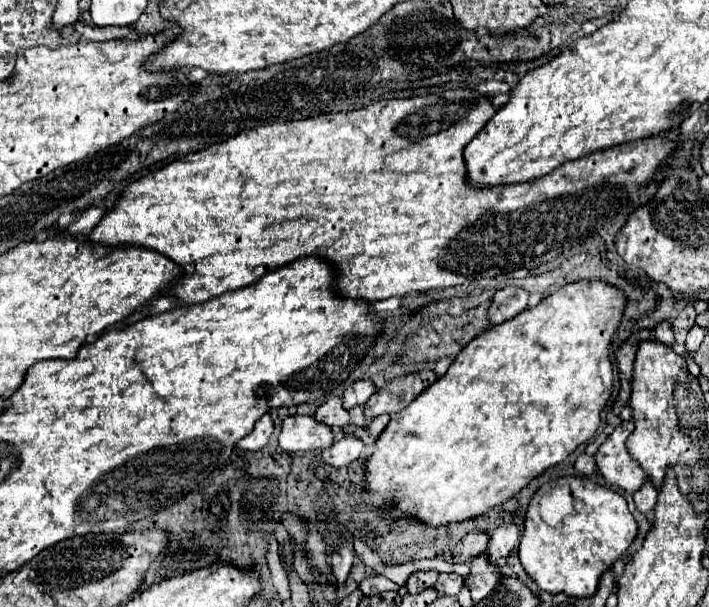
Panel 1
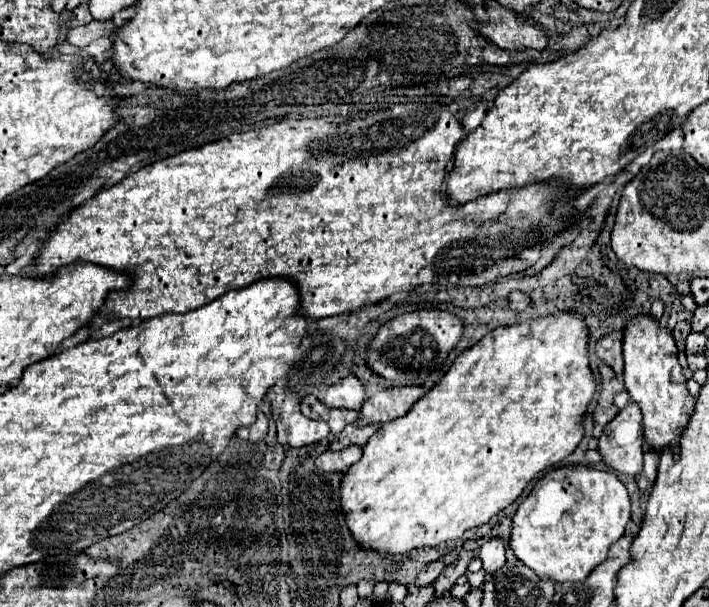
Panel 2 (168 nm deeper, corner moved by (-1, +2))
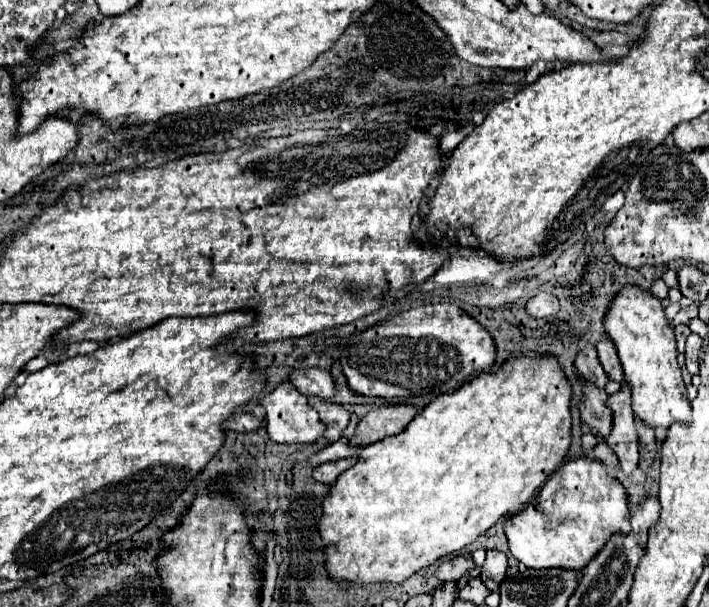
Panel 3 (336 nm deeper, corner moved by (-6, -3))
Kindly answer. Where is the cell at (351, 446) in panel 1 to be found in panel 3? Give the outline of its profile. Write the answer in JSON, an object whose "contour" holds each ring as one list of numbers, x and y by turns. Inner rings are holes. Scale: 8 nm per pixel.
{"contour":[[352,455,348,459,338,459,338,461,328,461,328,463,322,463,314,469,314,477,320,481,320,483,328,483,328,485,334,485,336,479,346,471,350,469,354,463,358,461,358,455]]}

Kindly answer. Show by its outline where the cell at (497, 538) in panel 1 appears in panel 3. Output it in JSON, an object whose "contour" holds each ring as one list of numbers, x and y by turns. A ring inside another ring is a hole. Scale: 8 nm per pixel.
{"contour":[[492,549,492,551,488,551,488,555,486,555,486,561,484,561,484,565,482,565,480,577,482,577,484,585,486,585,490,591,494,591,494,589,498,589,498,585,500,585,502,579,506,577,506,569,508,569,508,559,506,559,506,555,504,555,502,551]]}

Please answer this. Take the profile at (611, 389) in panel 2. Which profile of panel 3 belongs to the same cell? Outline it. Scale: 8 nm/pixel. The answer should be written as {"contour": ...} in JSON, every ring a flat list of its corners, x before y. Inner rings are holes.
{"contour":[[590,345,588,349,580,351,578,357,576,357,576,371,578,375,582,375,586,381,590,383,596,383,598,389,604,389,606,383,608,383,608,375,604,373,600,361,598,361,598,355,596,355,596,349]]}

